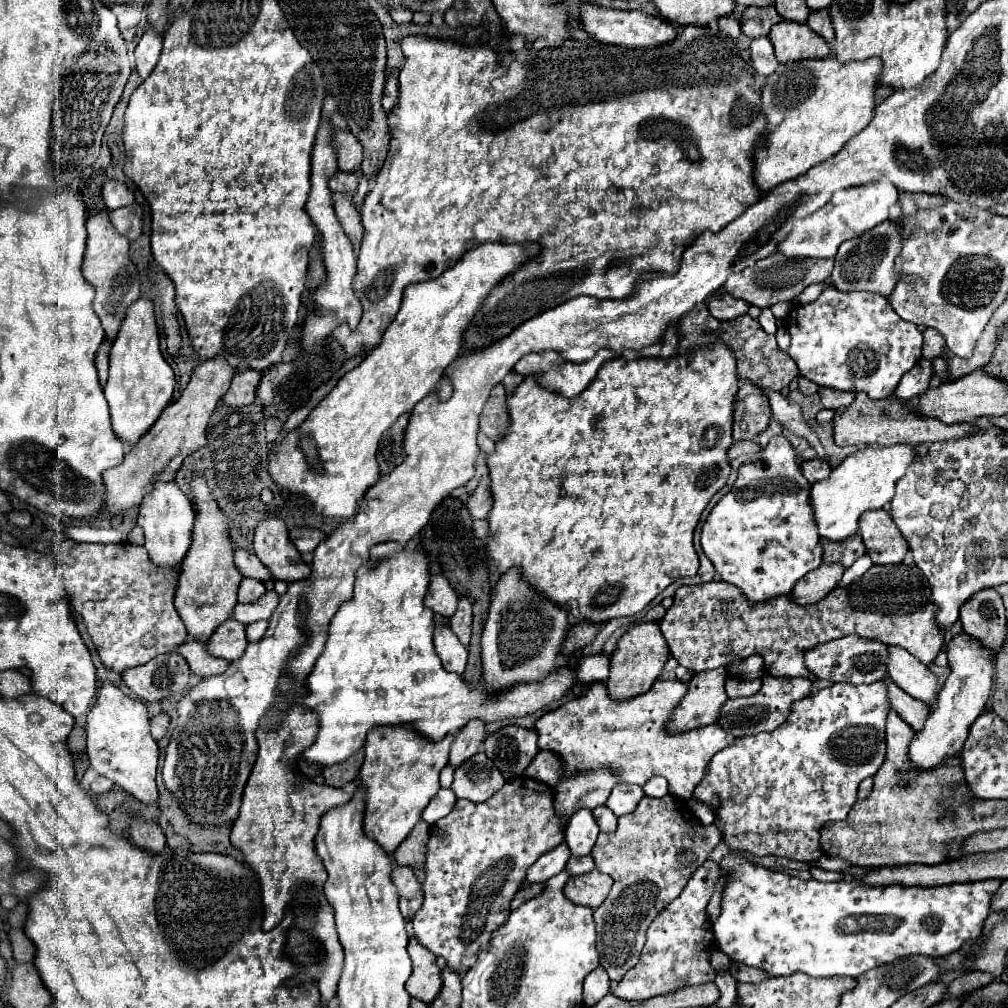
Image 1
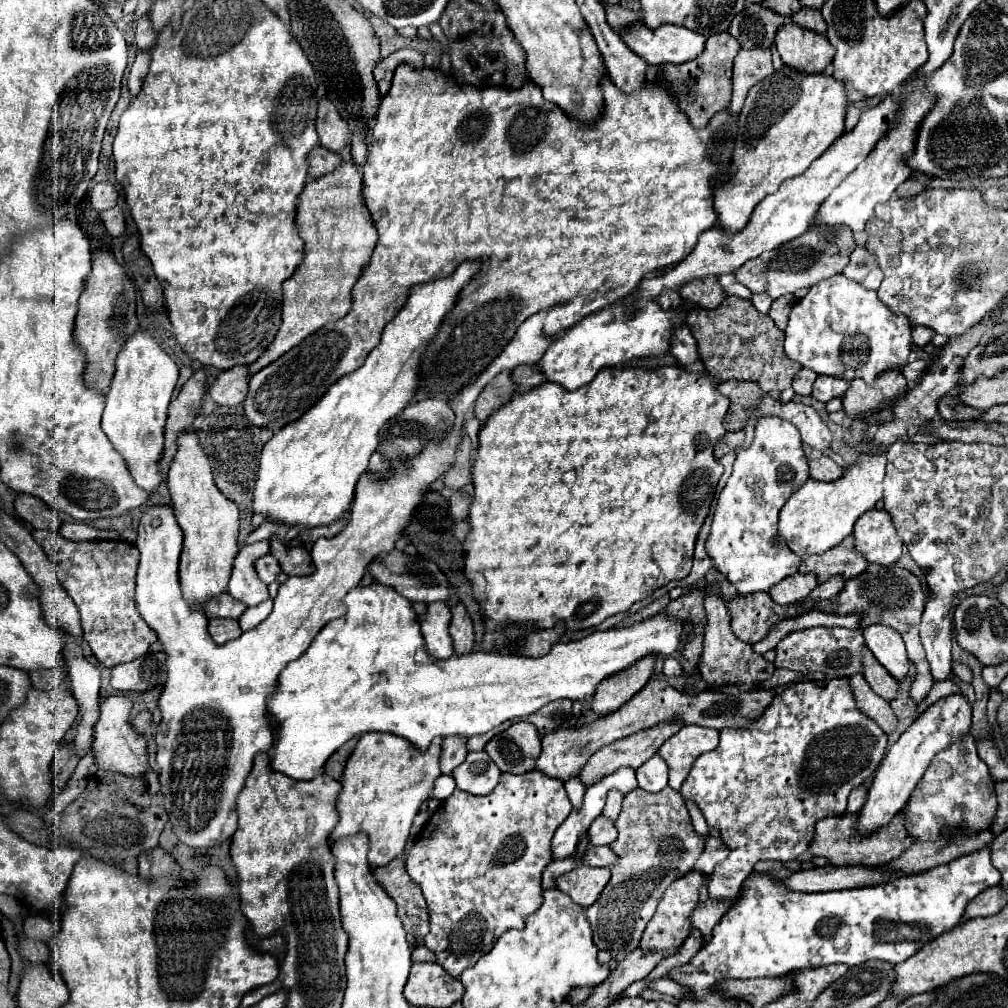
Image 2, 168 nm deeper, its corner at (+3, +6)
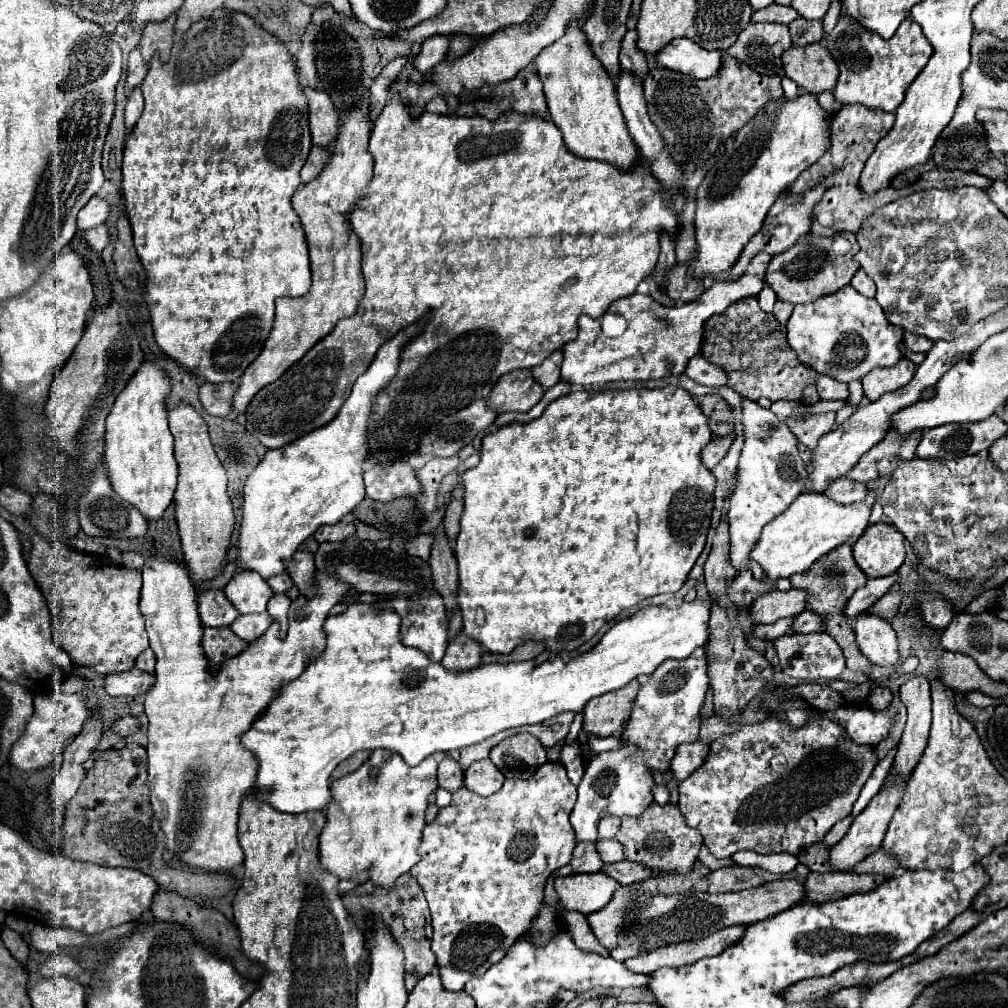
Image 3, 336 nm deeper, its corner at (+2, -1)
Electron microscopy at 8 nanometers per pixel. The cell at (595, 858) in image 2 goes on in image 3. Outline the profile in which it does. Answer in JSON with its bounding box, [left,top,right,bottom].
[603,860,653,884]

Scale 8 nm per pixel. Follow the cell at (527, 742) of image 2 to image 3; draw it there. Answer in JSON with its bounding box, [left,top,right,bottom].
[491,734,547,778]

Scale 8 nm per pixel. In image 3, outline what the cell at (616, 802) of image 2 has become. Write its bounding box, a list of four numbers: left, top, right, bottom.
[597,818,621,840]

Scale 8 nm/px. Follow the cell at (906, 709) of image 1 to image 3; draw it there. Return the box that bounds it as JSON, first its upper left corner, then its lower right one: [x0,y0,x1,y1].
[789,544,871,674]

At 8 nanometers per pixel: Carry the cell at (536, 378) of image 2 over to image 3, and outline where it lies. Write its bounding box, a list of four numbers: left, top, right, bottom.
[533,350,563,390]

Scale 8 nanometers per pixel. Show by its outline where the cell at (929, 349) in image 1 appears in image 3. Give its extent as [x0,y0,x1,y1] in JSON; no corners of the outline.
[903,332,933,354]

